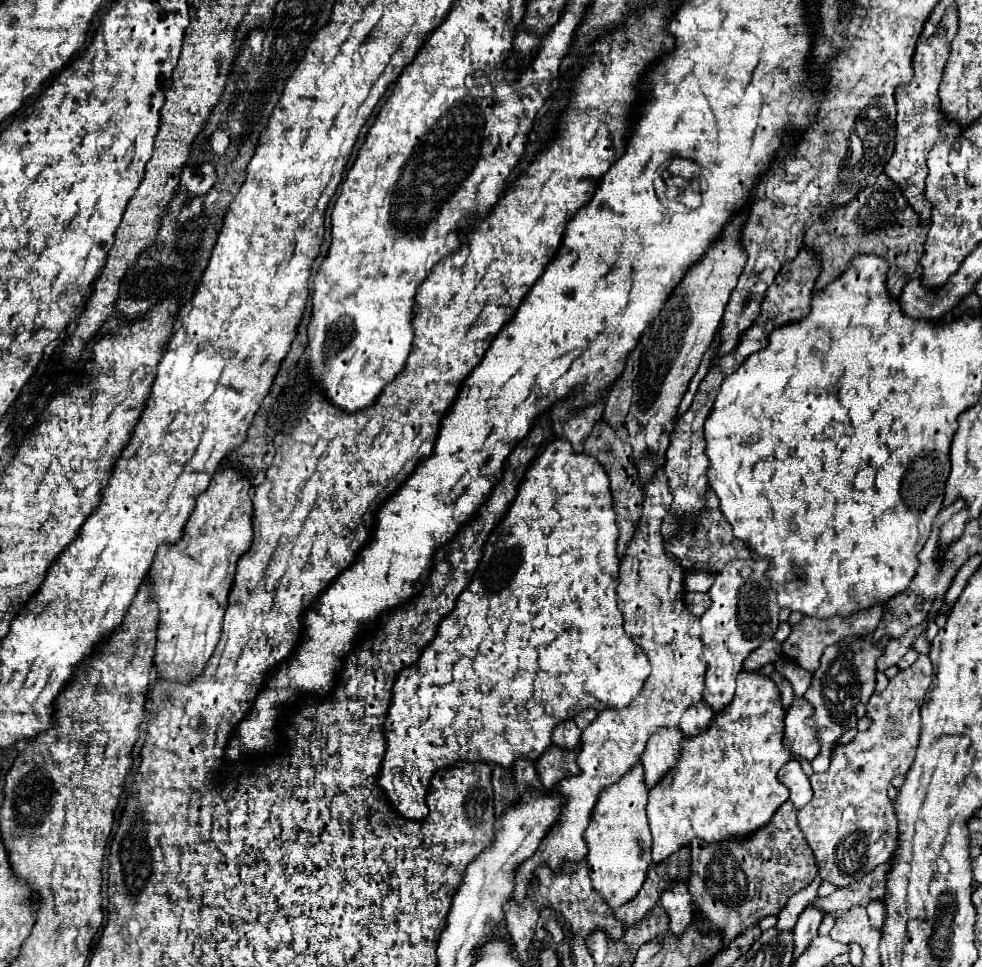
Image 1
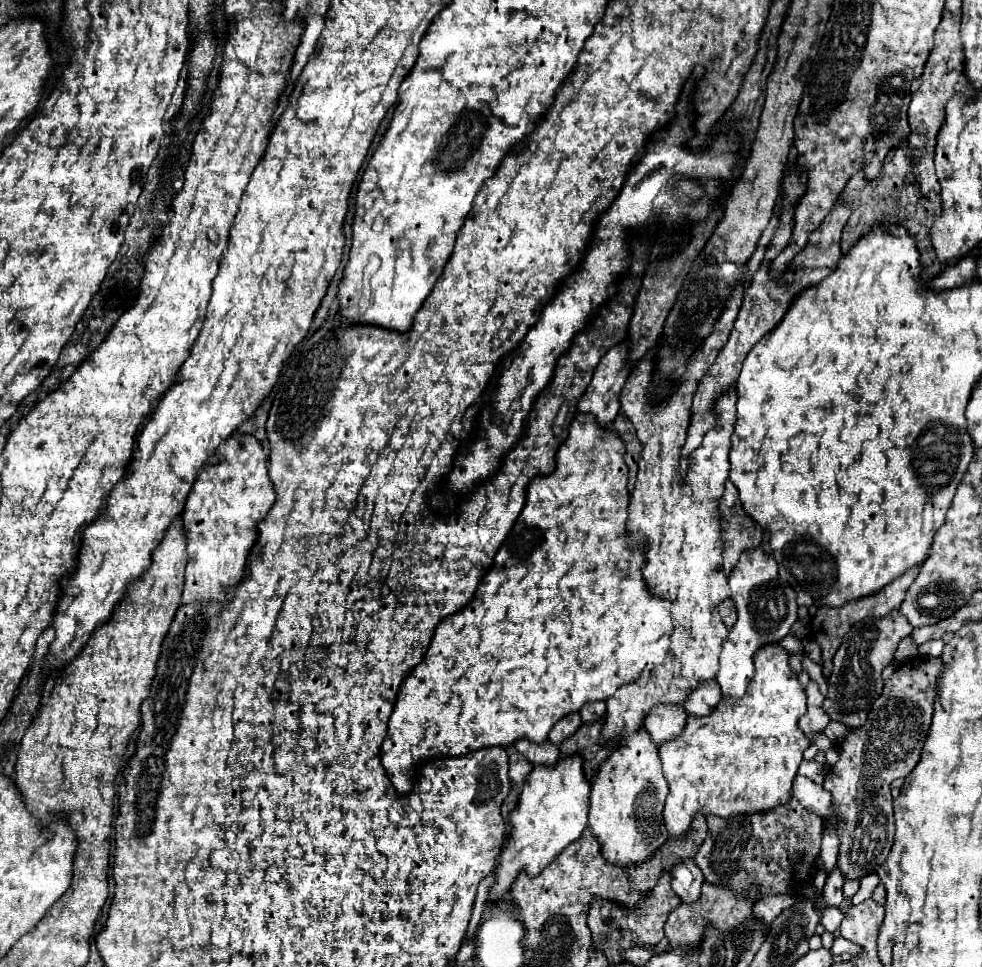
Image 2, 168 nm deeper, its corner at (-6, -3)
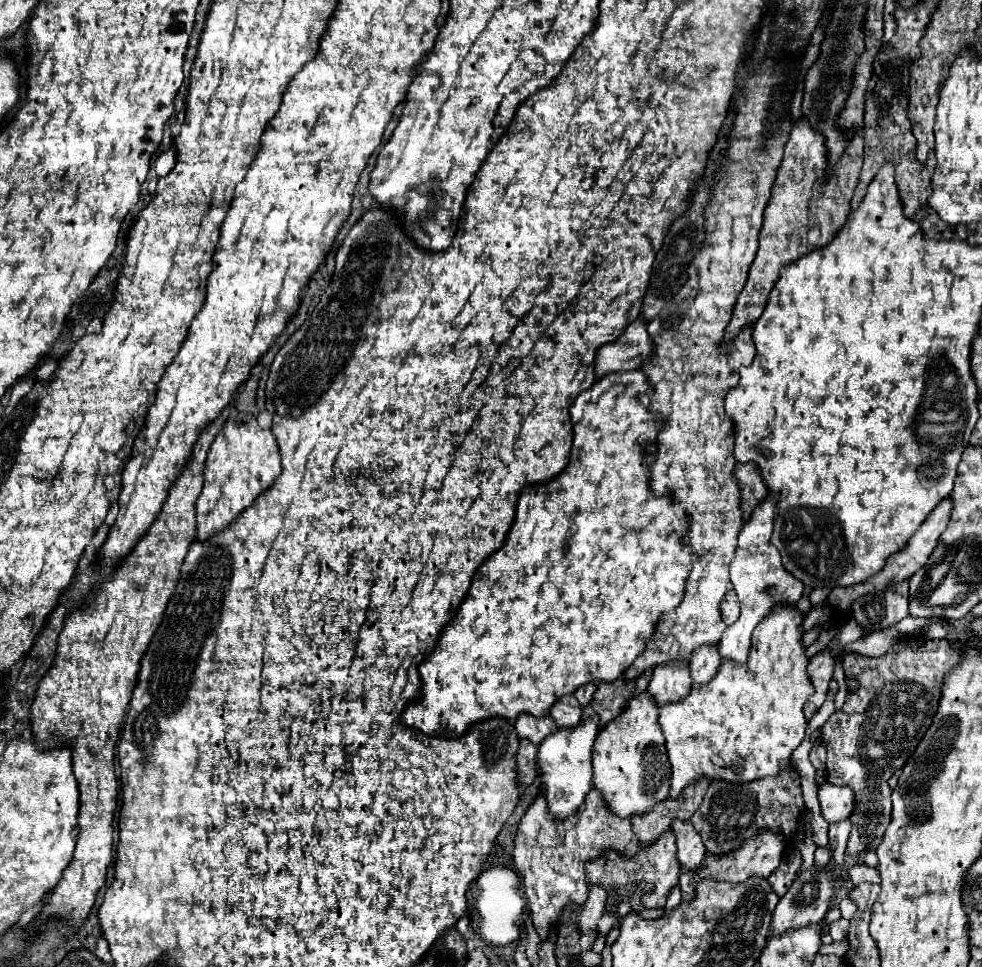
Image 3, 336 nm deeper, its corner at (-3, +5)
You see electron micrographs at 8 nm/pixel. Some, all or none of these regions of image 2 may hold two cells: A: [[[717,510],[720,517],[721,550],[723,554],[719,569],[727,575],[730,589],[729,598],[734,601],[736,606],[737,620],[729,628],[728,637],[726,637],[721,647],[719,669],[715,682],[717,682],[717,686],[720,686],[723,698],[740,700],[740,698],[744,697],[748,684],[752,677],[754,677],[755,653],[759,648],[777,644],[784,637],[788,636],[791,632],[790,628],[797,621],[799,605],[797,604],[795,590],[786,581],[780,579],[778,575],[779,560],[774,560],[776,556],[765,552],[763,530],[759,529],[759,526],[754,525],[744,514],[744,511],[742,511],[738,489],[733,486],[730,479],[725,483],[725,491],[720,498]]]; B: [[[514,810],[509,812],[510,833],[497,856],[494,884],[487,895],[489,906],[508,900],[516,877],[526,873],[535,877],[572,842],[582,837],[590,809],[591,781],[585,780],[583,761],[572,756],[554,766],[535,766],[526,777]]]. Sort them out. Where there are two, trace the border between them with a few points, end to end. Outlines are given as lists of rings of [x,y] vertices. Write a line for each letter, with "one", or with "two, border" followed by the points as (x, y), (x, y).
A: two, border (762, 546), (744, 551), (738, 557), (729, 575)
B: one

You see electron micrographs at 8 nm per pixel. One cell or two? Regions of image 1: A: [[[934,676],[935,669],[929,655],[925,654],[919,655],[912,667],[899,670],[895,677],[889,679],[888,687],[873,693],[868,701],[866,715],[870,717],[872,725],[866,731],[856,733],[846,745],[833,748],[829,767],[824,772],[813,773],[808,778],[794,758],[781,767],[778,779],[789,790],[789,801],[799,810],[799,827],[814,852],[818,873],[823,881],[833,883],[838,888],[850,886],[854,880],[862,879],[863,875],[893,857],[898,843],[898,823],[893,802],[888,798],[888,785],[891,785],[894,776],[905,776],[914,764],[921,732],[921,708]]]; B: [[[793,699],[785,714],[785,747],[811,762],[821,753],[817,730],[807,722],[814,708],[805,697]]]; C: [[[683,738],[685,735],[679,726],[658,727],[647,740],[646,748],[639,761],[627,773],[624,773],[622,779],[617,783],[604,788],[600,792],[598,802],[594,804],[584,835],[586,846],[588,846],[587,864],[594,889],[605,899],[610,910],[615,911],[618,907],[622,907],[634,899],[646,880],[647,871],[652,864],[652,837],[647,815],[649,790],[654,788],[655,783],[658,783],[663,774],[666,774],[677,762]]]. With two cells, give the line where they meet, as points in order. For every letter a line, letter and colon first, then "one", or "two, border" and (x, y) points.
A: two, border (809, 778), (812, 796), (799, 810)
B: one
C: two, border (639, 759), (643, 767), (644, 782), (650, 788)

